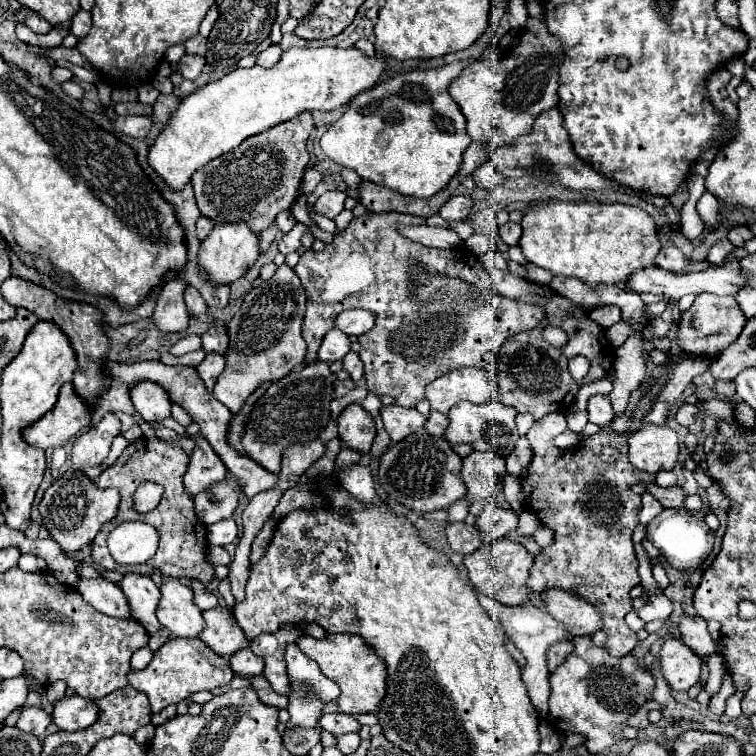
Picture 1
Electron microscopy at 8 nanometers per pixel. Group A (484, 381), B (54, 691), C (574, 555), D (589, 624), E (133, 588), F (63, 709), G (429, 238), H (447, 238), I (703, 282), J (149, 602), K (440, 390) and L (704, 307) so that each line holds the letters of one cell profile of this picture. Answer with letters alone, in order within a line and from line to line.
A K
B
C
D
E J
F
G H
I
L

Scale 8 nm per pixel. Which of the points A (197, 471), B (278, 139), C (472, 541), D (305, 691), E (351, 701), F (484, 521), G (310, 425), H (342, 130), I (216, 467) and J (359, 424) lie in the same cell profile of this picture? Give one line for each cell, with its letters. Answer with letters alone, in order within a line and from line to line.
A I
B
C
D
E
F
G
H
J

